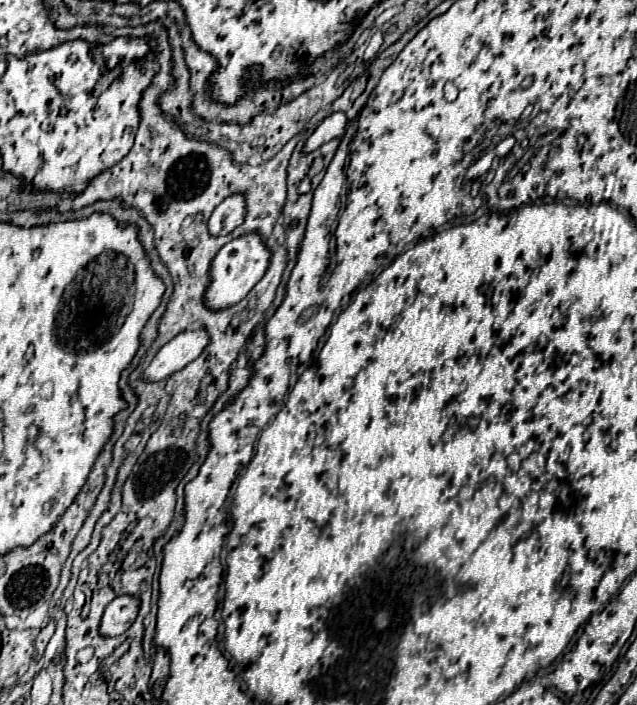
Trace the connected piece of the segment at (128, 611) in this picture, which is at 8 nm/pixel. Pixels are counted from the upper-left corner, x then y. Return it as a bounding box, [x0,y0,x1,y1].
[100,594,140,636]

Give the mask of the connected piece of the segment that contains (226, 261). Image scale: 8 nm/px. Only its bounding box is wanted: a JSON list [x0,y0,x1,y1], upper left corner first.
[206,232,272,310]

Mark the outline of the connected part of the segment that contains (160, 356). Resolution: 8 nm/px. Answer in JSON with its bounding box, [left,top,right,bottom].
[144,326,210,382]

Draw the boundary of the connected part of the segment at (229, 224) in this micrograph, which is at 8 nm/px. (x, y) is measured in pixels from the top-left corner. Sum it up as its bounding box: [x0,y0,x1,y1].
[208,194,246,236]

